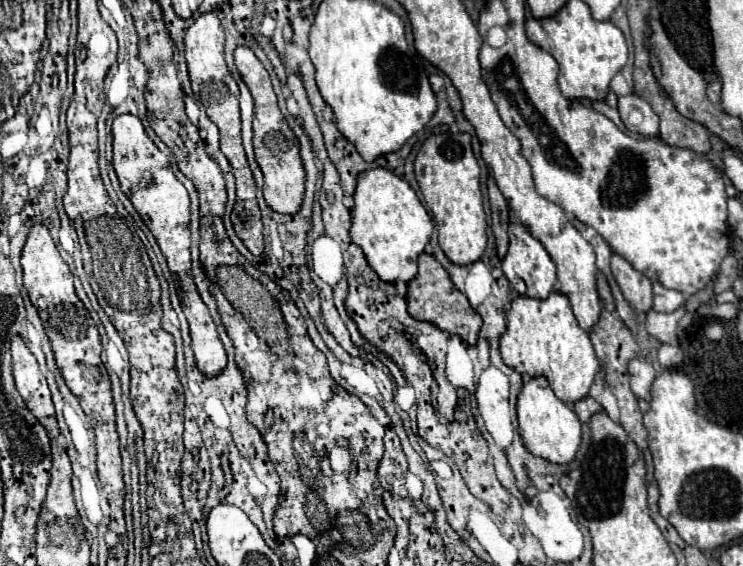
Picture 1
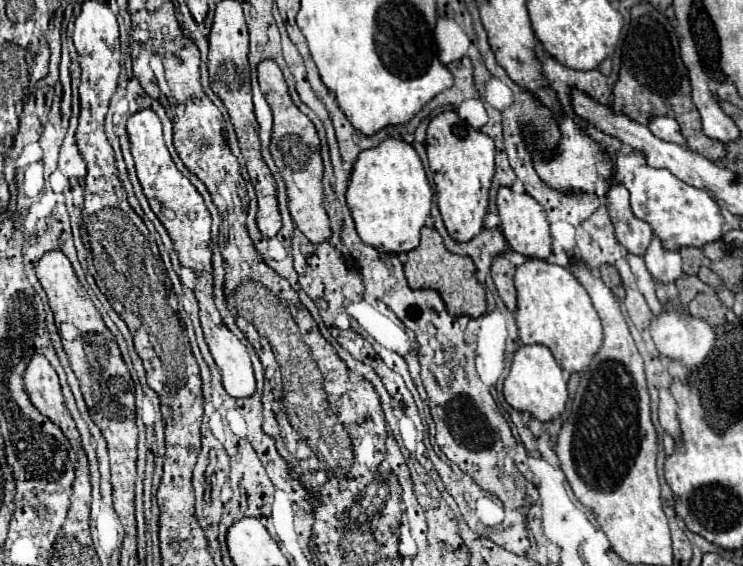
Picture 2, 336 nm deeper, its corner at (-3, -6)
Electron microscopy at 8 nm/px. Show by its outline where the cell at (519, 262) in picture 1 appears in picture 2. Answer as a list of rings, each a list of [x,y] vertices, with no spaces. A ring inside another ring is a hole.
[[[502,187],[498,191],[498,215],[500,215],[500,221],[502,221],[502,233],[508,241],[508,245],[524,255],[526,259],[542,259],[546,261],[552,253],[552,237],[550,237],[550,229],[548,229],[548,221],[546,221],[546,213],[542,209],[542,205],[538,201],[534,201],[528,193],[514,193],[512,189],[508,187]]]

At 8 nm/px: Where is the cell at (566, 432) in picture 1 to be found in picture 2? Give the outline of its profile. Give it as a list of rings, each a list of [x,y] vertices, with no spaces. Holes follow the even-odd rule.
[[[526,345],[514,353],[510,373],[504,381],[504,399],[520,413],[530,413],[534,419],[546,423],[558,419],[568,403],[566,379],[552,353],[544,345]]]

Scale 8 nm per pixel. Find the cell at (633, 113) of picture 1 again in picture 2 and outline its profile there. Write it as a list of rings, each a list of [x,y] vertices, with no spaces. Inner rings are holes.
[[[652,117],[650,119],[650,123],[648,123],[648,129],[656,135],[656,137],[660,137],[660,139],[664,139],[664,141],[672,141],[672,143],[678,143],[678,145],[686,145],[686,139],[682,137],[682,133],[680,133],[680,127],[678,127],[678,123],[672,119],[672,117]]]

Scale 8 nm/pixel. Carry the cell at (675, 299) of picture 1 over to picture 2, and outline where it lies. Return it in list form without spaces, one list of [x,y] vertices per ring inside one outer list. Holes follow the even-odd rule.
[[[652,239],[646,255],[644,255],[646,267],[652,275],[654,281],[658,283],[674,283],[676,279],[682,277],[682,261],[680,253],[676,251],[666,251],[660,243],[660,239]]]

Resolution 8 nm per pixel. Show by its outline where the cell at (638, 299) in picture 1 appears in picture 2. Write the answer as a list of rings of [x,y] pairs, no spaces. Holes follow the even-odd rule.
[[[610,187],[608,189],[608,213],[616,231],[618,243],[632,255],[644,257],[650,241],[652,241],[652,229],[648,223],[636,219],[632,215],[630,203],[628,203],[628,191],[624,187]]]

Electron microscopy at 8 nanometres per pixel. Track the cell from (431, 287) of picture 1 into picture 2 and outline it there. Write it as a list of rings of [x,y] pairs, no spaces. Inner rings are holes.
[[[424,227],[420,235],[420,245],[408,253],[408,261],[404,265],[404,273],[410,289],[434,289],[440,293],[450,315],[468,315],[472,319],[482,317],[486,313],[486,291],[476,279],[476,267],[470,257],[452,255],[446,251],[442,237],[436,229]]]

